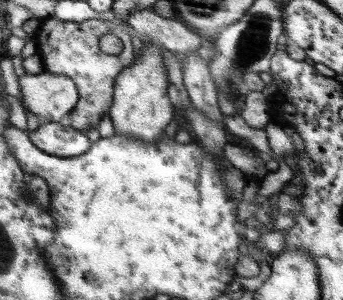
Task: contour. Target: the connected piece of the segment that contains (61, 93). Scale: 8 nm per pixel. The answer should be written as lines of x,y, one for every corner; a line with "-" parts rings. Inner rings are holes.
43,71
37,75
25,74
23,76
18,77
19,82
19,90
21,93
18,95
21,103
25,106
25,110
29,110
29,112
33,115
37,115
37,117
41,118
44,122
60,122
61,118
65,114
71,113
74,108
78,105
78,101
81,98
81,95
78,91
78,86
74,82
70,76
65,74
63,75
53,75
50,72

